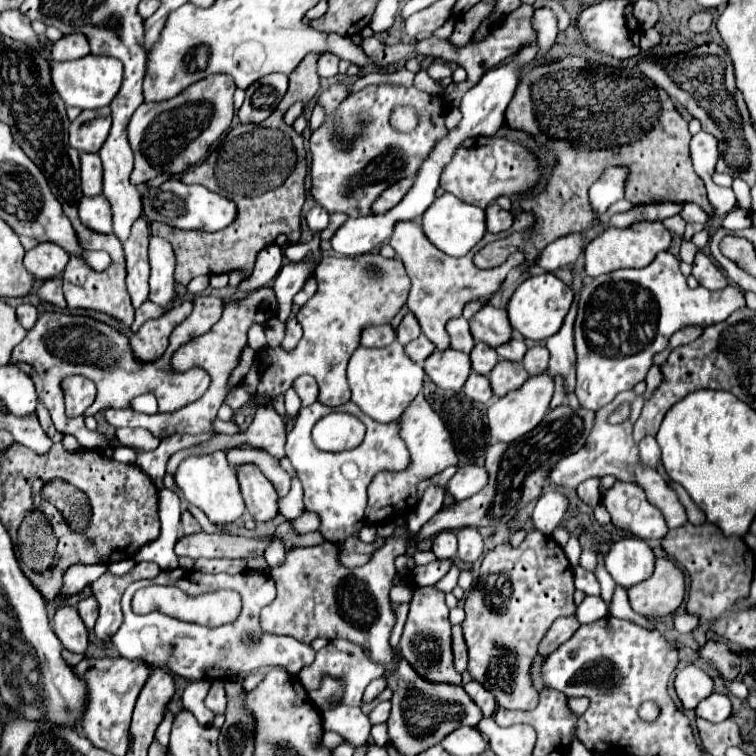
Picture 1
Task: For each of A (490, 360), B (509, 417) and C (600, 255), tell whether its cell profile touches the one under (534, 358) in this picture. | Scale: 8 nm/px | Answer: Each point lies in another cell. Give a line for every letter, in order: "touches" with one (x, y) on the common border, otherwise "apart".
A: apart
B: touches (538, 374)
C: apart

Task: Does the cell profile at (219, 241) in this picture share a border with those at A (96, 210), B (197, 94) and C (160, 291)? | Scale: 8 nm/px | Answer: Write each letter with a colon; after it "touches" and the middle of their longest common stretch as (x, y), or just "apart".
A: apart
B: touches (197, 163)
C: touches (172, 251)

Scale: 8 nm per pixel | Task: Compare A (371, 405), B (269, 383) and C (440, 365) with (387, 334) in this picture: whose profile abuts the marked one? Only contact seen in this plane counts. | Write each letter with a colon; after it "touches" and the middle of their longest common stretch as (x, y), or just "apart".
A: touches (377, 347)
B: touches (370, 326)
C: apart

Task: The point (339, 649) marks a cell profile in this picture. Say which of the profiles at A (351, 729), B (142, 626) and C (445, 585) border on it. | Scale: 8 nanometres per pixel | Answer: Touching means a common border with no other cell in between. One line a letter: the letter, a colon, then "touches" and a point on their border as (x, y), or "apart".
A: touches (349, 705)
B: touches (307, 665)
C: apart

